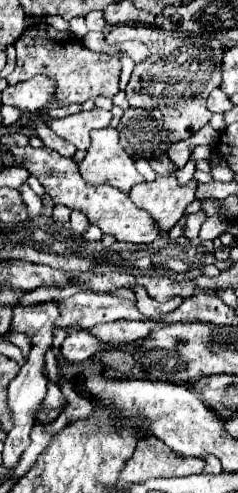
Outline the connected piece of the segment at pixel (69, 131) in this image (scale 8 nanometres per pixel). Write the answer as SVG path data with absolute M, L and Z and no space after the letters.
M94 107L92 111L80 111L78 115L70 115L64 119L48 117L48 127L62 139L70 141L76 149L86 151L90 147L90 131L108 127L112 121L112 113Z

